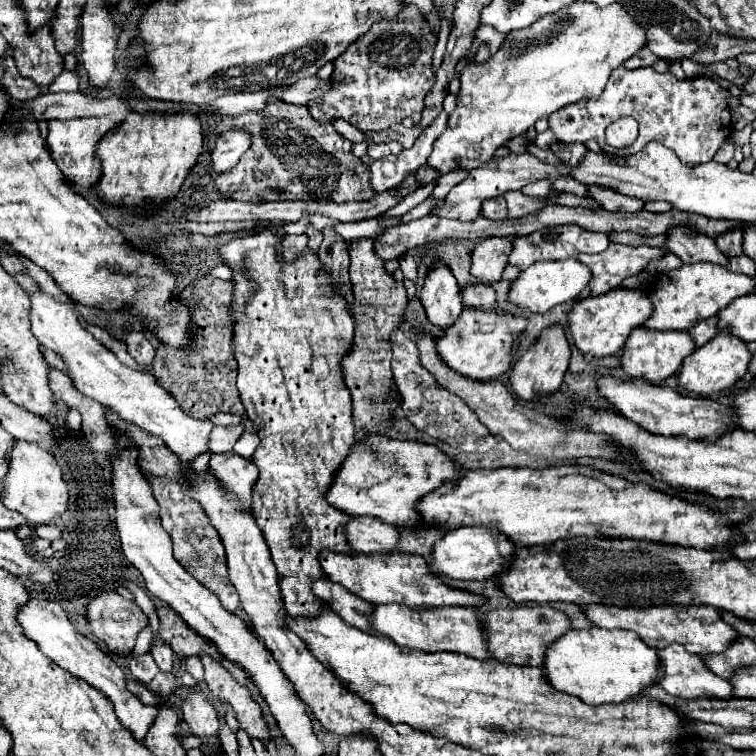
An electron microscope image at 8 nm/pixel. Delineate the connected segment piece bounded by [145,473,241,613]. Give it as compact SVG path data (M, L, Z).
M145 473L147 479L151 479L153 483L153 493L155 499L161 505L159 517L161 517L161 525L163 529L171 535L173 541L173 551L175 551L175 559L201 583L205 585L209 591L213 591L221 605L229 611L235 613L241 607L237 589L233 587L233 583L229 581L229 573L227 573L227 555L225 555L225 547L221 543L221 537L217 533L217 529L211 525L209 515L203 511L203 507L199 505L199 501L195 501L179 483L173 481L165 481L159 477L151 477Z

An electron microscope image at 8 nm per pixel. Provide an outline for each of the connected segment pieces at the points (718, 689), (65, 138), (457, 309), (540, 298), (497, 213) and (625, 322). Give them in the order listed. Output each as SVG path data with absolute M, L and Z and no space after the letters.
M671 643L665 651L659 651L665 675L661 679L661 687L675 697L683 697L683 699L697 699L697 697L711 697L711 699L735 699L733 697L733 687L727 679L721 679L719 675L715 675L705 663L703 659L697 659L697 655L689 653L685 647L681 647L679 643Z
M77 117L77 119L51 120L48 122L47 145L51 151L51 157L55 159L57 167L63 171L63 175L75 183L77 187L93 187L101 177L101 159L97 159L95 151L99 141L105 137L105 133L111 131L107 119L103 117Z
M435 263L429 271L421 291L421 303L427 311L427 319L441 329L451 327L461 317L461 287L447 265Z
M563 259L563 261L537 261L531 267L523 269L521 275L511 283L507 301L517 307L525 307L531 313L547 313L559 303L567 303L579 295L581 289L587 287L591 279L591 271L579 263L577 259Z
M503 197L487 199L487 201L483 203L481 215L487 217L487 219L505 219L505 217L507 217L507 203L505 203L505 199L503 199Z
M617 287L603 295L589 295L573 305L567 315L567 325L573 337L575 347L587 357L607 357L621 351L629 331L643 325L643 321L651 315L651 303L643 291Z

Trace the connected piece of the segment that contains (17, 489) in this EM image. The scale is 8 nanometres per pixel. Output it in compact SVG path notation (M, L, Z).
M15 441L9 471L5 475L5 495L1 497L1 503L7 509L21 513L33 525L51 525L55 523L55 519L67 513L67 501L69 489L63 481L63 471L55 457L47 451L41 451L35 443Z

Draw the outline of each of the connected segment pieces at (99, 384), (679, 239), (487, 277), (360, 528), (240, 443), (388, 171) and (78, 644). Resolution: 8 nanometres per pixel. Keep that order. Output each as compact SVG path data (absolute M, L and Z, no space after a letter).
M43 291L33 293L31 299L33 299L31 305L33 335L39 339L43 347L63 357L65 371L73 379L73 385L79 393L115 411L123 421L137 425L141 431L153 437L161 437L165 447L185 463L209 451L209 433L213 429L211 421L199 421L185 415L177 401L153 379L151 373L135 371L119 363L119 359L107 347L95 341L93 335L79 325L77 313L73 311L71 303L59 303Z
M673 227L667 233L667 249L675 253L683 263L697 263L697 261L709 261L727 267L729 259L721 255L719 247L715 245L715 239L687 231L683 227Z
M487 237L471 253L471 275L481 283L495 283L507 265L511 237Z
M351 517L349 521L349 543L359 553L395 553L401 543L401 535L395 527L385 527L381 519Z
M244 423L245 430L234 445L233 450L239 455L243 456L243 451L253 451L253 454L260 443L260 439L256 432L249 429L249 423Z
M441 113L431 127L427 127L411 149L403 149L399 155L389 155L371 163L371 185L375 193L383 193L391 187L397 187L407 175L417 171L425 159L431 155L433 141L445 131L447 113Z
M31 597L25 609L21 609L21 615L17 617L19 617L19 623L23 623L25 635L39 645L43 655L47 655L59 667L69 671L73 677L83 679L91 687L101 691L115 705L115 715L125 729L129 729L133 735L145 735L145 731L149 729L149 723L153 723L153 715L157 715L157 707L141 703L133 693L127 691L125 671L105 651L101 651L97 643L93 643L91 639L87 639L75 629L75 625L69 621L67 613L59 603Z

